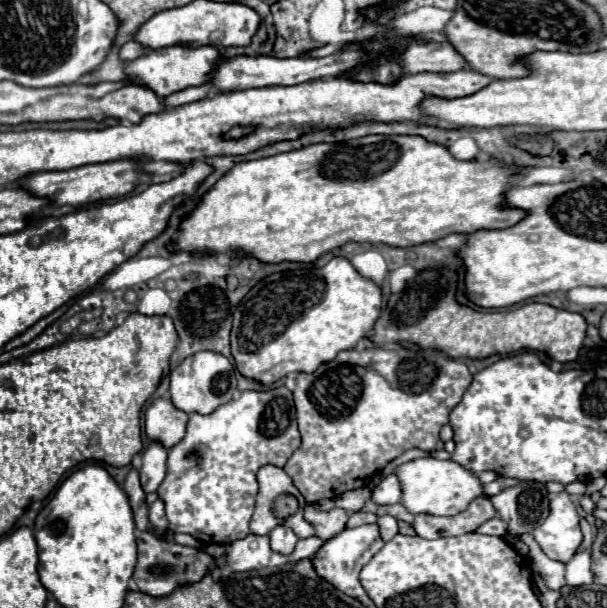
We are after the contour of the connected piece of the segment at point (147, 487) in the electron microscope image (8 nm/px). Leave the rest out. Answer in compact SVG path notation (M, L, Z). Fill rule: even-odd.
M150 442L150 446L144 450L142 454L144 464L140 468L140 482L142 482L144 492L156 492L160 482L164 480L166 454L168 450L164 448L162 442Z

